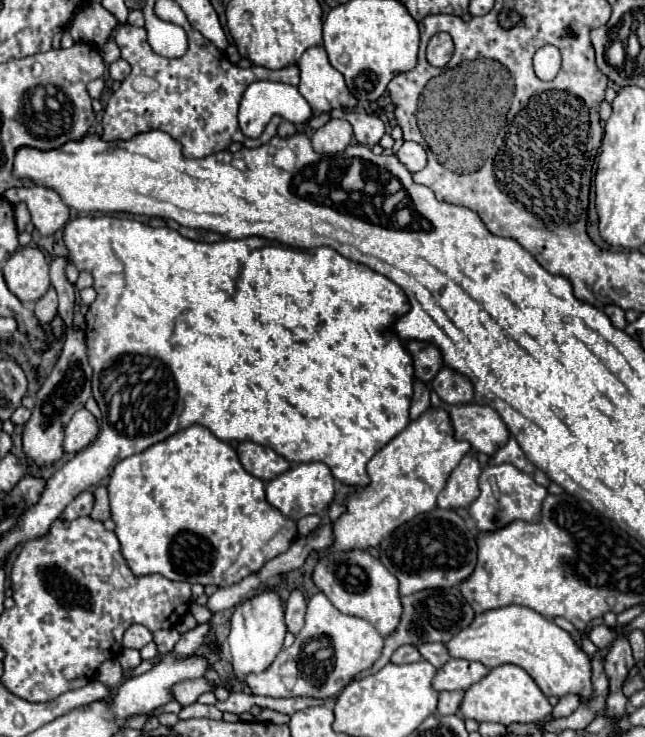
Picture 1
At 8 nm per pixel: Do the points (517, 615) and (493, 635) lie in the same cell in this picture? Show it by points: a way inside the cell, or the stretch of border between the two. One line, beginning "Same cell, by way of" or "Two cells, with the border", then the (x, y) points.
Same cell, by way of (502, 623)

